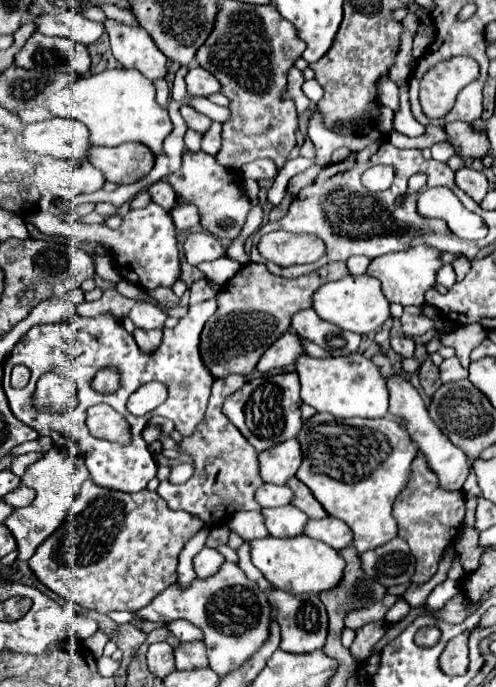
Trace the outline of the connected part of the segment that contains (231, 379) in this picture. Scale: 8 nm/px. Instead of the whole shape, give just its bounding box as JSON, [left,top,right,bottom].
[157,374,263,528]

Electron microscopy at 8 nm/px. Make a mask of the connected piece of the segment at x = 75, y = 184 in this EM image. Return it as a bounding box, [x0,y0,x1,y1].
[33,160,105,200]

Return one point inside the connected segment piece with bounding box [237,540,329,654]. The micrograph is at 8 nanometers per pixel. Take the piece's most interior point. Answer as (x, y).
(303, 618)

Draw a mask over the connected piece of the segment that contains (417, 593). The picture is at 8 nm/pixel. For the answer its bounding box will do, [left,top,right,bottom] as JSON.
[403,546,455,608]

